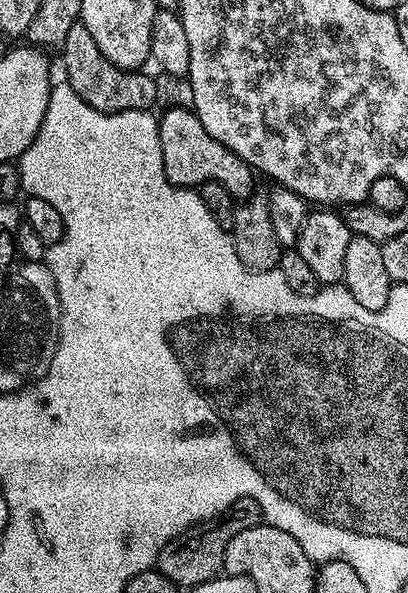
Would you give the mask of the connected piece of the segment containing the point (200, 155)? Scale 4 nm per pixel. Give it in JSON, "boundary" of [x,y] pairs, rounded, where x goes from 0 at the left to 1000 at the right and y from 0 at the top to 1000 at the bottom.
{"boundary":[[[404,182],[397,191],[390,196],[385,218],[400,253],[400,287],[407,304],[431,310],[436,317],[468,319],[480,319],[512,304],[537,307],[537,314],[547,314],[556,320],[556,327],[566,327],[574,339],[581,341],[598,341],[623,329],[623,283],[605,273],[596,273],[596,266],[586,266],[586,260],[576,260],[564,250],[547,246],[547,239],[527,239],[527,233],[517,233],[517,226],[507,226],[507,219],[498,219],[498,206],[488,206],[480,189],[458,182]]]}

